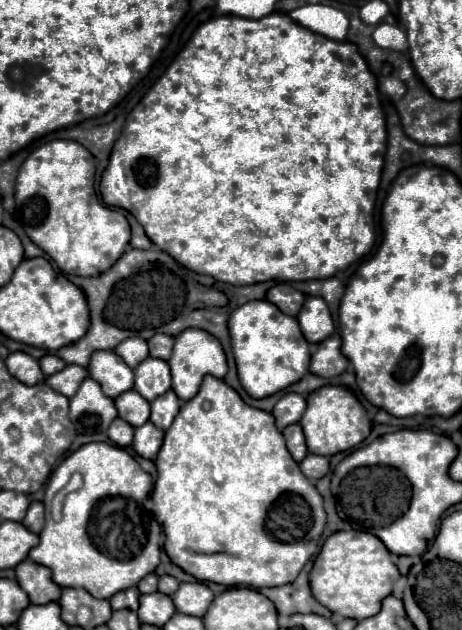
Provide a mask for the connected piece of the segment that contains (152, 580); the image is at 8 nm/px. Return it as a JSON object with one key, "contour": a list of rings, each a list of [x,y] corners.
{"contour":[[[150,573],[148,577],[144,577],[144,579],[138,583],[140,593],[154,593],[156,587],[158,587],[158,575],[156,575],[156,573]]]}

